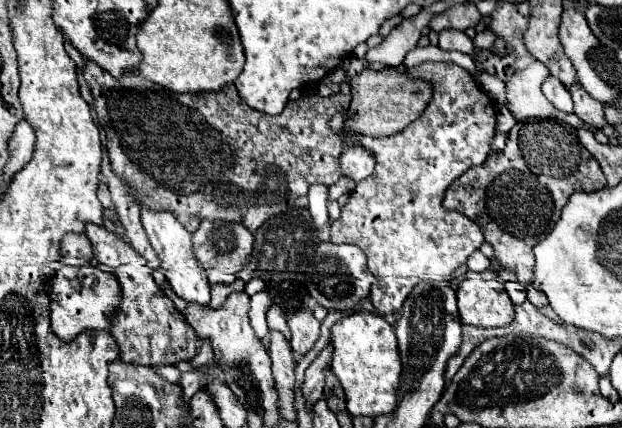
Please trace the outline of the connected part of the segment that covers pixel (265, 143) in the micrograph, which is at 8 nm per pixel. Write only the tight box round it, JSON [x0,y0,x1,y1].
[84,62,350,232]

